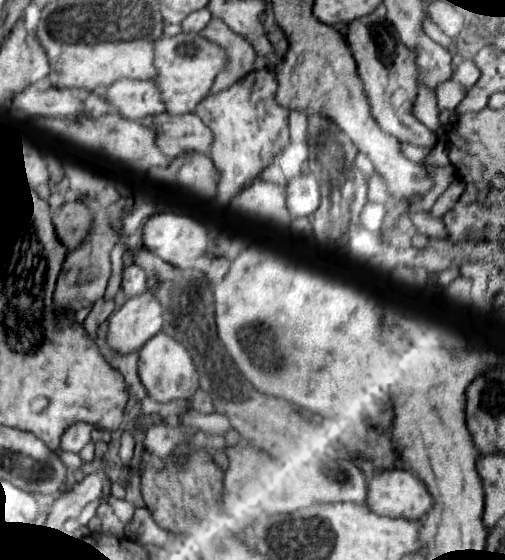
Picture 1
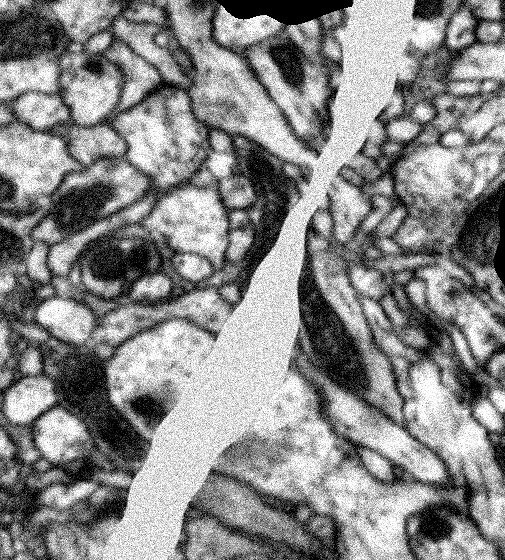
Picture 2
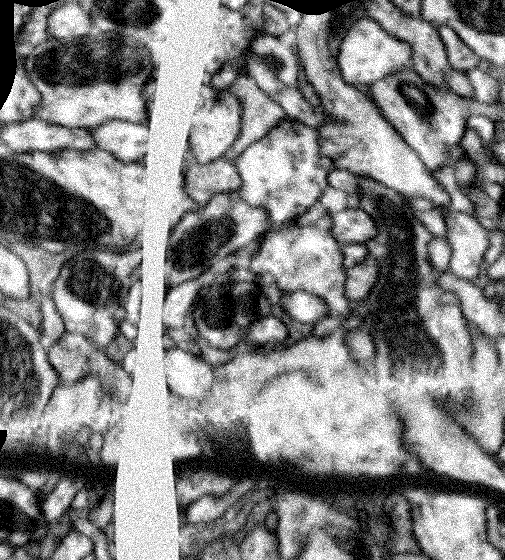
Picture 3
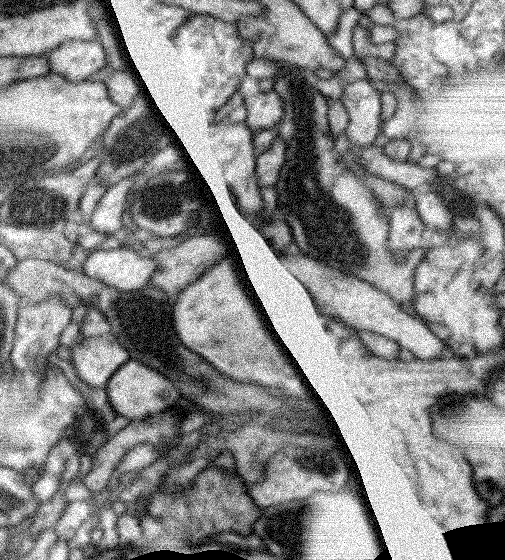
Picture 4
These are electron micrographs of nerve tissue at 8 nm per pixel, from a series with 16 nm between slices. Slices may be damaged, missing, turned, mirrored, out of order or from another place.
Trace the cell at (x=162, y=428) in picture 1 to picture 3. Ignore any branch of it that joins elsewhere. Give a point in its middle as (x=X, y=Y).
(x=207, y=509)

